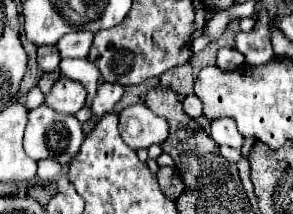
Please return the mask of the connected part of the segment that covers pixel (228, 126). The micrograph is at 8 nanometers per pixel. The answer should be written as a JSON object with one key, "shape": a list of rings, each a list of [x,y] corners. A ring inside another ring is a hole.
{"shape":[[[213,118],[211,120],[211,138],[221,146],[231,146],[241,150],[243,136],[237,130],[237,124],[233,118]]]}

